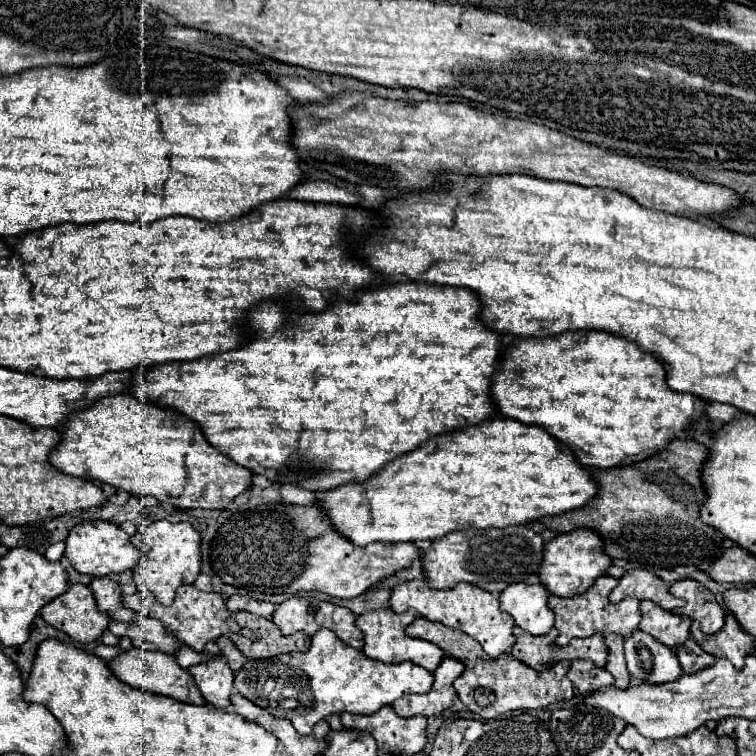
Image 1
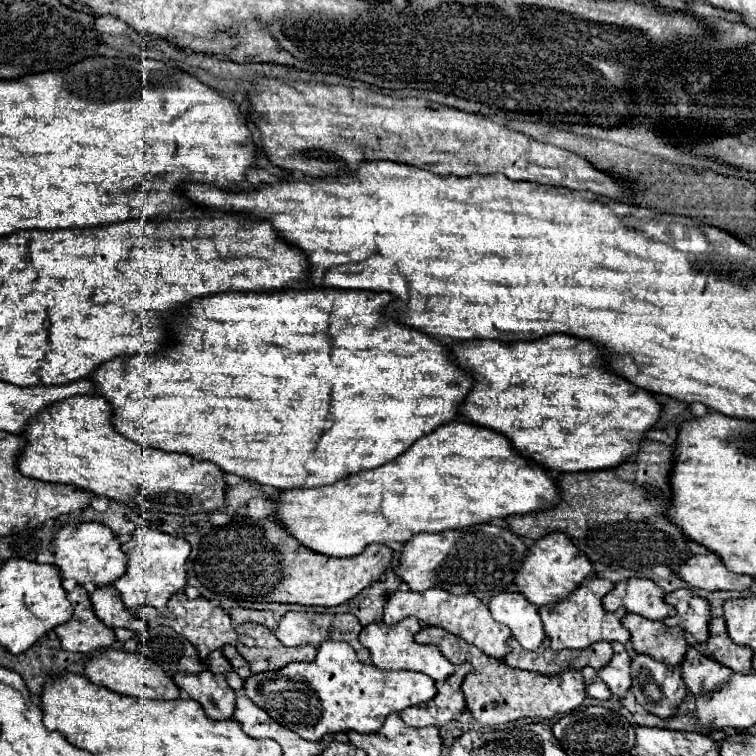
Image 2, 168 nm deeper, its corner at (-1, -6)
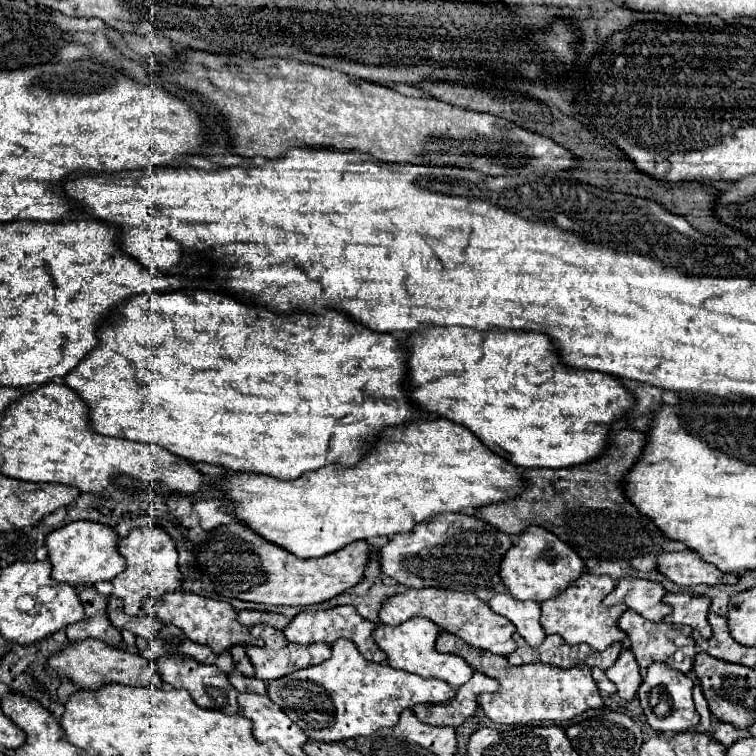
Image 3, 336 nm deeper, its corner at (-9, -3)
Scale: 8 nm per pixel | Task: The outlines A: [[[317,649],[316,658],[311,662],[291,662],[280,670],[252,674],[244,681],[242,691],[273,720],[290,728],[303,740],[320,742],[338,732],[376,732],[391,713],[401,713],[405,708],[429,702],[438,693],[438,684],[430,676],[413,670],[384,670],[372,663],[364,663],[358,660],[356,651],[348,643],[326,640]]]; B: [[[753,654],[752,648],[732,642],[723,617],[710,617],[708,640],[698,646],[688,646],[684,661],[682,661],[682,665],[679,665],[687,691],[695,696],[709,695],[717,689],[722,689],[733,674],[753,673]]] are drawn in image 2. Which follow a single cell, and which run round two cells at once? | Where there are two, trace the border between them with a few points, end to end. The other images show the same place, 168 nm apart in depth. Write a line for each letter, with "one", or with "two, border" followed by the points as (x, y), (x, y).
A: one
B: two, border (698, 646), (697, 648), (701, 653), (722, 663), (735, 672)

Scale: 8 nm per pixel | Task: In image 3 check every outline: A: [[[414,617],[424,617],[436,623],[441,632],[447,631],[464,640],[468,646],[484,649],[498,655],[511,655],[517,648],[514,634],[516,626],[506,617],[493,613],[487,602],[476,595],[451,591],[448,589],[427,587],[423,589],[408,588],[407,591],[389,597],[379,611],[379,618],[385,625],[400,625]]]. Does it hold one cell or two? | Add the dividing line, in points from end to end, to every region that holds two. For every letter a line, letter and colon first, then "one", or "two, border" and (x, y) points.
A: one

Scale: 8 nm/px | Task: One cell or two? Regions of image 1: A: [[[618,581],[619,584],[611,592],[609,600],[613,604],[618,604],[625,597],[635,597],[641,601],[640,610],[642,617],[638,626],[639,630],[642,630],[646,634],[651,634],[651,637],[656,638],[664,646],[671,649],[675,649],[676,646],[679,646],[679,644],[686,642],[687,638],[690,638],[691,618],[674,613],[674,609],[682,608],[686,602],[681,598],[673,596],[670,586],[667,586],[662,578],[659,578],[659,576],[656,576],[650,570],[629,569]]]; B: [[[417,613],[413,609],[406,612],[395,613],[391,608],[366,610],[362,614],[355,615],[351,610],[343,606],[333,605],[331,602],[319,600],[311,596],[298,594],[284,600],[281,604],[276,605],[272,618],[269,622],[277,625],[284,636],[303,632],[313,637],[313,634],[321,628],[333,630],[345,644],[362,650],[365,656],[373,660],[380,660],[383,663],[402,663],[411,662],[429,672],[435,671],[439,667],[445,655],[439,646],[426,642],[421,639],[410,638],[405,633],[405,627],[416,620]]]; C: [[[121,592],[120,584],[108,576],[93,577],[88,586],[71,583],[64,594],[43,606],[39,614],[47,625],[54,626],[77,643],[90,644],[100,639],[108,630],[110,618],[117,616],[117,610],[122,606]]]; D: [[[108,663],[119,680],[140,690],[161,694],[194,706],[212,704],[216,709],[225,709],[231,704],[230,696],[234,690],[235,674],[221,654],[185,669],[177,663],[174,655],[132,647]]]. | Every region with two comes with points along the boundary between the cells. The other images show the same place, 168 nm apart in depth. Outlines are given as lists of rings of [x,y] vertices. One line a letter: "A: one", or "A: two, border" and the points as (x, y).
A: two, border (641, 601), (644, 599), (652, 600), (663, 608), (673, 611)
B: two, border (356, 615), (356, 627), (363, 635), (362, 649)
C: two, border (88, 586), (94, 596), (95, 604), (110, 617)
D: two, border (188, 669), (196, 687), (206, 704)

